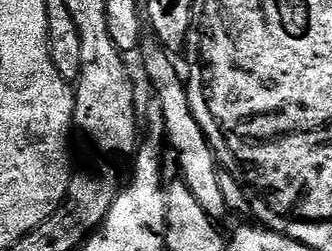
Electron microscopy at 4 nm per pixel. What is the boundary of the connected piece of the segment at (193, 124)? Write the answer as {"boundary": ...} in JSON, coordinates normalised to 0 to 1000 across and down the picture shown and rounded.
{"boundary":[[[446,155],[431,167],[428,215],[434,211],[434,291],[458,319],[470,351],[482,458],[488,470],[488,514],[506,526],[506,562],[530,606],[527,653],[536,661],[539,701],[572,745],[584,793],[608,809],[608,825],[639,869],[660,869],[660,849],[678,845],[669,761],[657,761],[657,661],[639,629],[642,582],[623,546],[614,542],[602,498],[584,474],[584,458],[566,422],[566,363],[557,327],[530,295],[530,259],[521,215],[509,211],[479,163]]]}

